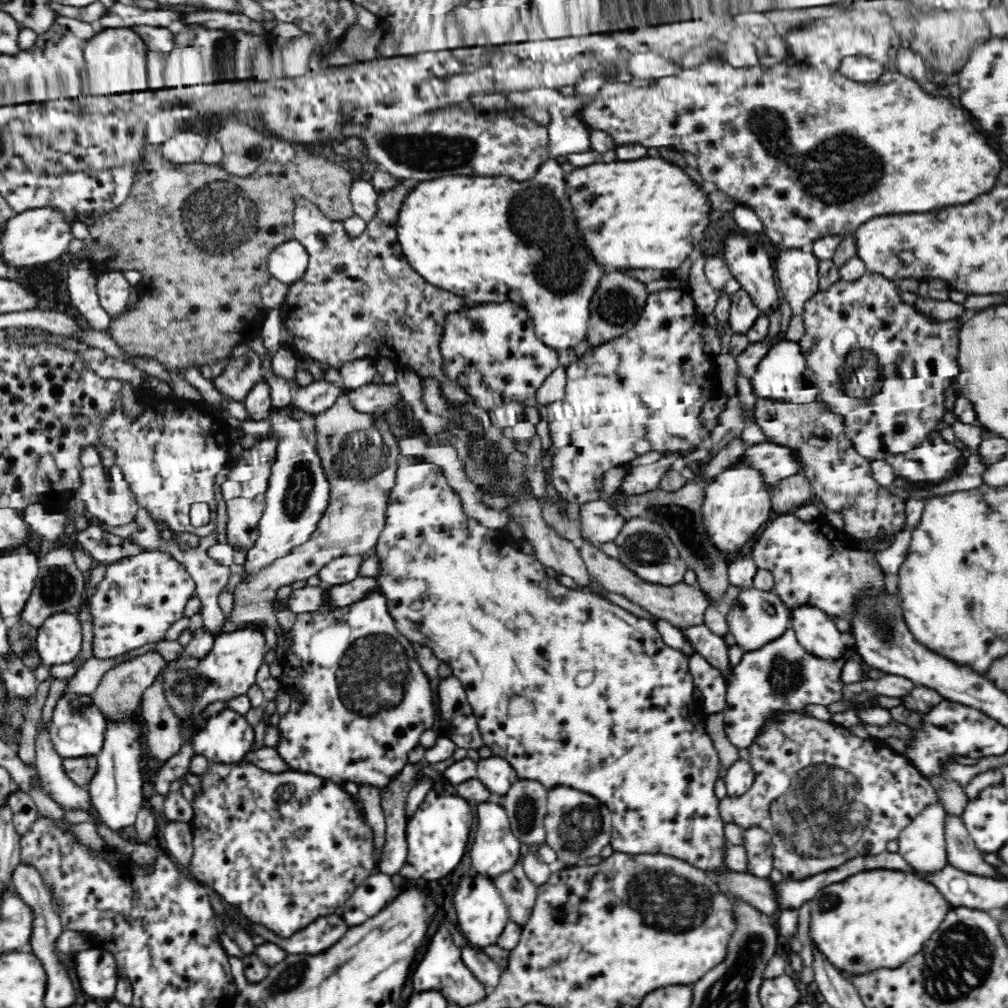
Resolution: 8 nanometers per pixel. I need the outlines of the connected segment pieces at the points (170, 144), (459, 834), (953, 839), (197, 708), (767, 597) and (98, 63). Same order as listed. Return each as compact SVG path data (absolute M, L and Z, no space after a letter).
M178 132L162 144L162 156L172 164L200 162L206 140L200 134Z
M446 779L437 780L426 799L409 816L407 822L408 857L398 879L440 880L448 876L462 862L474 824L472 806L456 793L456 788Z
M946 814L944 828L948 854L946 859L950 866L990 880L1006 878L1006 875L1000 873L996 867L993 867L988 861L984 861L984 854L976 848L962 819Z
M259 627L224 631L215 636L212 648L201 657L190 652L167 661L161 671L163 695L170 710L180 722L198 717L202 710L217 700L227 702L234 696L246 694L256 682L264 658L264 637Z
M750 587L742 589L729 604L726 626L736 640L735 644L745 652L762 648L766 643L776 640L790 626L790 609L773 591L758 590Z
M106 28L97 30L84 47L90 94L102 96L149 90L144 39L132 28Z

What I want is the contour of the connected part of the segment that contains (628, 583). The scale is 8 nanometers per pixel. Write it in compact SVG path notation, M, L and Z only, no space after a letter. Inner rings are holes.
M578 542L579 553L586 565L589 576L600 583L606 590L621 594L624 598L640 608L647 610L651 615L671 622L681 631L686 628L704 624L704 614L712 602L700 589L694 589L686 583L680 582L674 586L660 586L650 584L636 576L622 561L608 556L599 547L590 546L587 542Z

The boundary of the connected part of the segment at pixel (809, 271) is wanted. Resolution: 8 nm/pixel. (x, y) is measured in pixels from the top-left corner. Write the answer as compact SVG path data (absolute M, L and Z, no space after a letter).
M805 248L786 250L776 258L781 298L790 305L794 316L802 316L804 304L819 289L819 262L813 252Z

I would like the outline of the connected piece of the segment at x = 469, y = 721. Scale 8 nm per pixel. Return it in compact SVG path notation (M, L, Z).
M450 675L441 680L437 692L440 712L438 737L448 738L456 748L481 749L483 739L462 683Z

